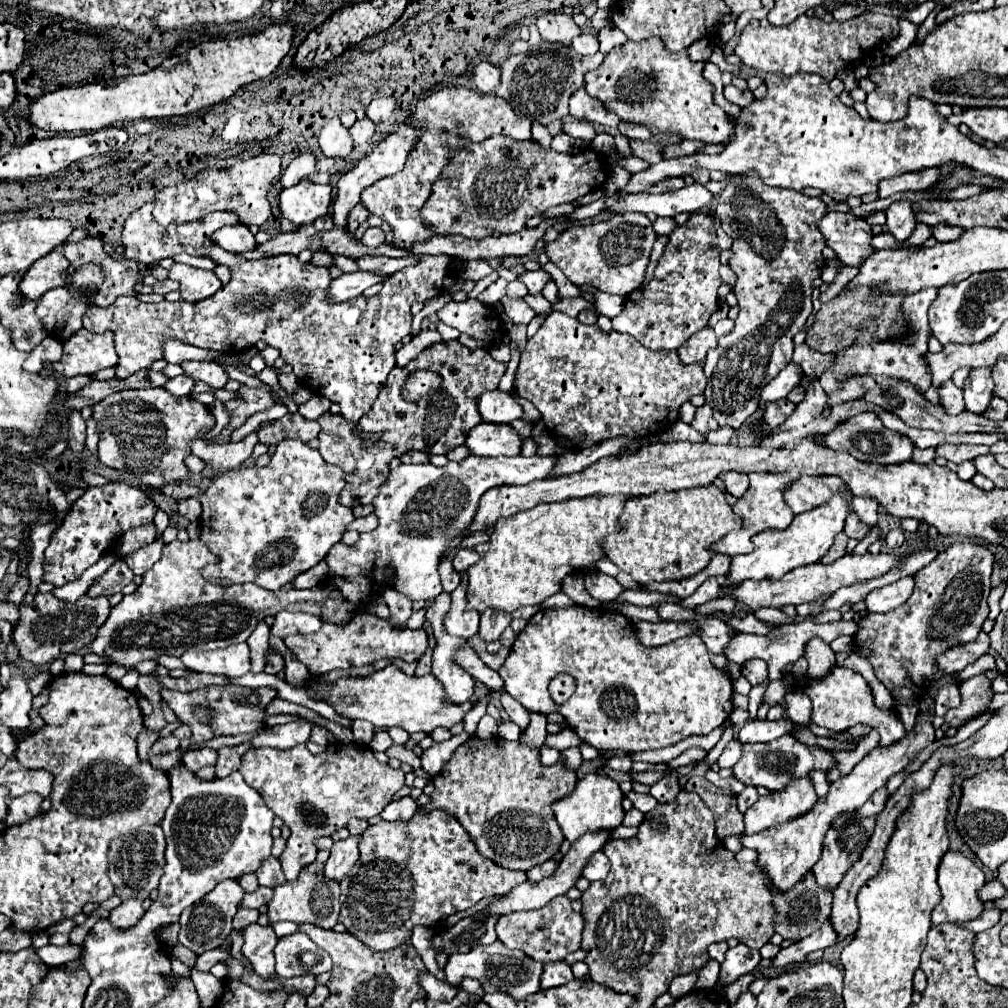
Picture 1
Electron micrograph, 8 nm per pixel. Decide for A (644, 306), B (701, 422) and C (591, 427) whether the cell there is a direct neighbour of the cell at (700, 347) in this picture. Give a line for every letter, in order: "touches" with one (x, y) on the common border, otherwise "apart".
A: touches (692, 335)
B: apart
C: touches (686, 363)

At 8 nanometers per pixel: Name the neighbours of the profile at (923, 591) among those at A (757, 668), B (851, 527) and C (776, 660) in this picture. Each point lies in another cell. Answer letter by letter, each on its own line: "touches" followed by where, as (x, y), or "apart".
A: apart
B: apart
C: touches (857, 629)

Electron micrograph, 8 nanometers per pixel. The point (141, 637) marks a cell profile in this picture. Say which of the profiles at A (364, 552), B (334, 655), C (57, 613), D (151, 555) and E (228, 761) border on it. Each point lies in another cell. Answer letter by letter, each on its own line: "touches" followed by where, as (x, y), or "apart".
A: touches (342, 595)
B: touches (342, 624)
C: touches (101, 625)
D: touches (154, 562)
E: apart

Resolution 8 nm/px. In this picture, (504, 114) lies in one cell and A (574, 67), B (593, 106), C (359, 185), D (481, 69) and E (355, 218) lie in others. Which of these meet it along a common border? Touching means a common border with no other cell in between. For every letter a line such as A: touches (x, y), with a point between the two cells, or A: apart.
A: touches (512, 107)
B: apart
C: touches (404, 164)
D: touches (480, 92)
E: touches (365, 207)

